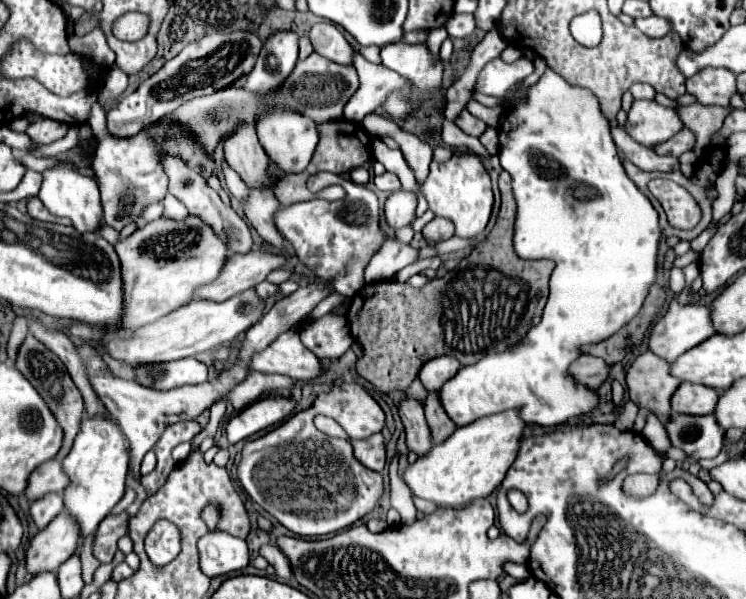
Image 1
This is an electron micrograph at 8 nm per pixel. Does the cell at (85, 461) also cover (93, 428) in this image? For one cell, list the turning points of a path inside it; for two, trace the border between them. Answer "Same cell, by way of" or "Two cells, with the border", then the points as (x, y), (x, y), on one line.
Same cell, by way of (93, 444)

